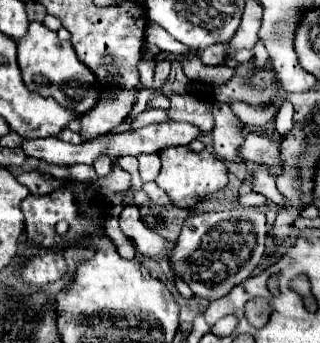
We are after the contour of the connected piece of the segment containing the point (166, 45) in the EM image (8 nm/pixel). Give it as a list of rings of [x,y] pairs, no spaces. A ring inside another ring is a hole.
[[[150,23],[150,25],[148,25],[148,29],[146,29],[146,39],[148,39],[150,43],[158,45],[162,51],[168,51],[168,53],[172,53],[172,55],[176,55],[176,57],[186,57],[186,55],[190,55],[190,49],[188,49],[184,43],[172,39],[172,37],[170,37],[160,25],[156,25],[156,23]]]

